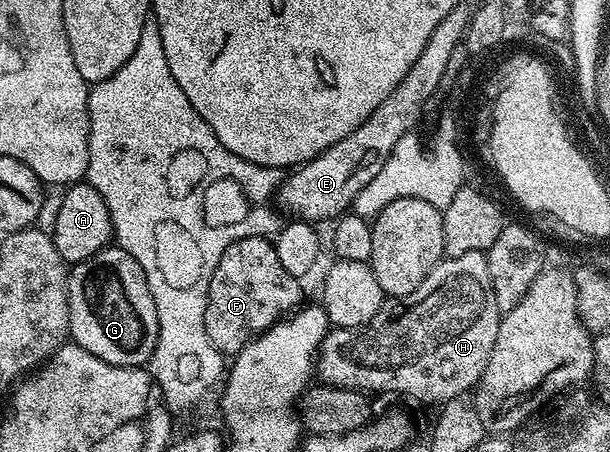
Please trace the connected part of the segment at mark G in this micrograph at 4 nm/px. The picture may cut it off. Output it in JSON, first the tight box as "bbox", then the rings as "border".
{"bbox":[67,244,157,367],"border":[[[108,244],[91,258],[74,263],[67,275],[70,341],[111,366],[146,367],[157,344],[157,308],[145,272],[129,252]]]}

